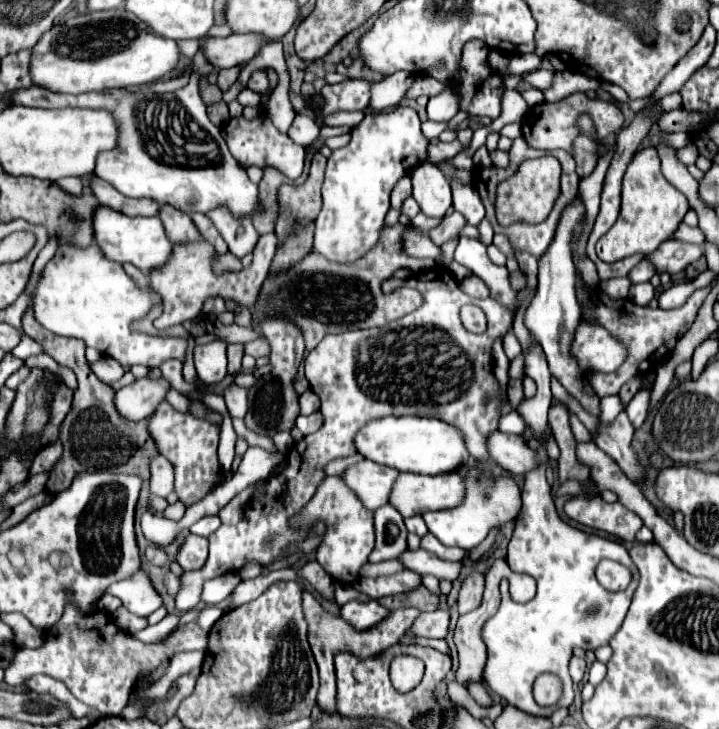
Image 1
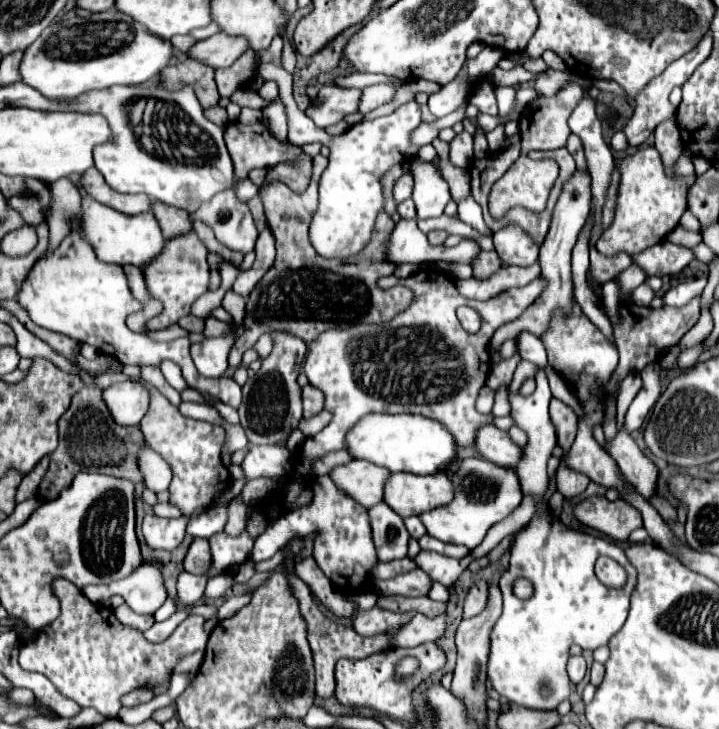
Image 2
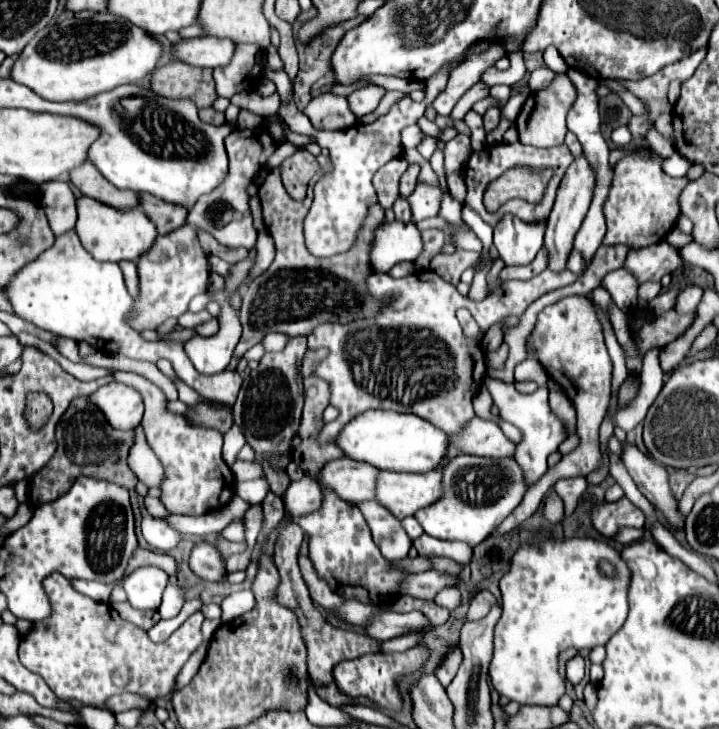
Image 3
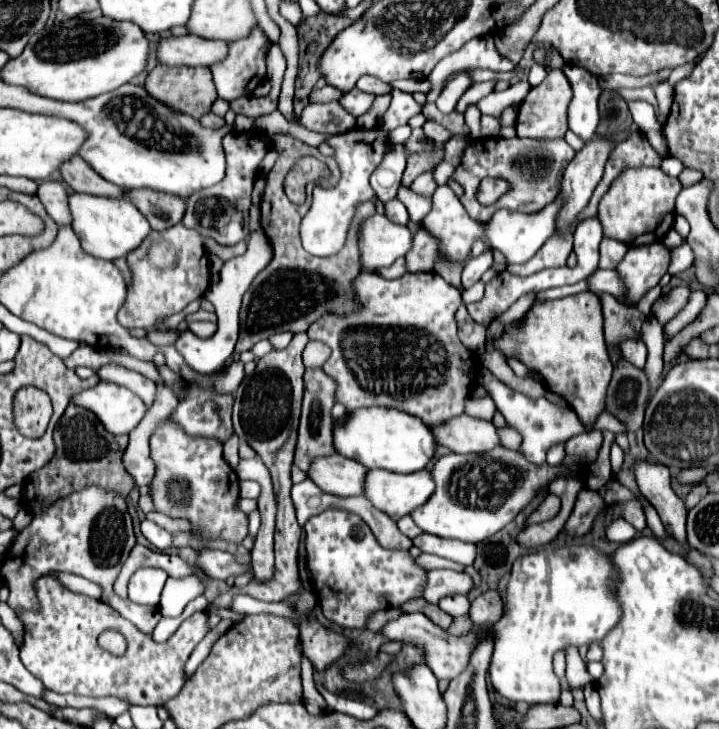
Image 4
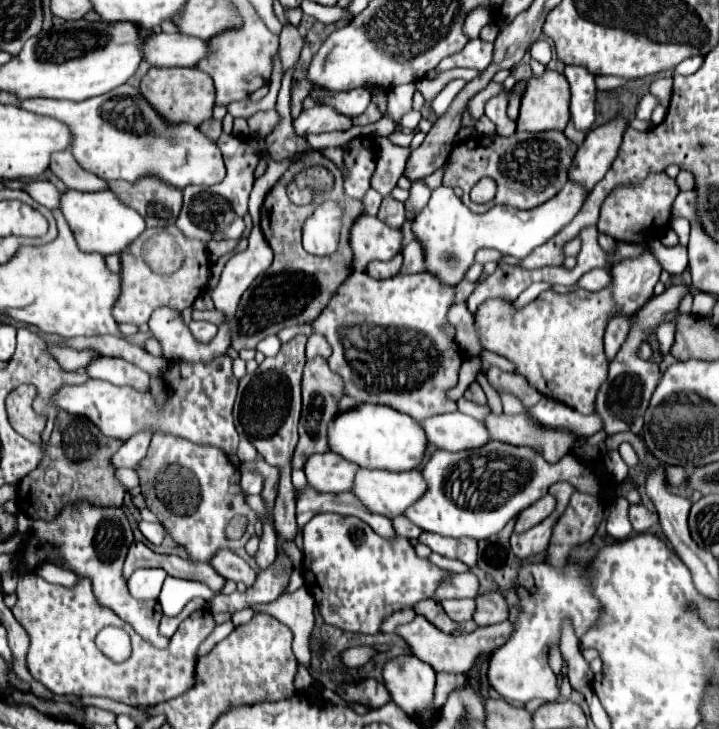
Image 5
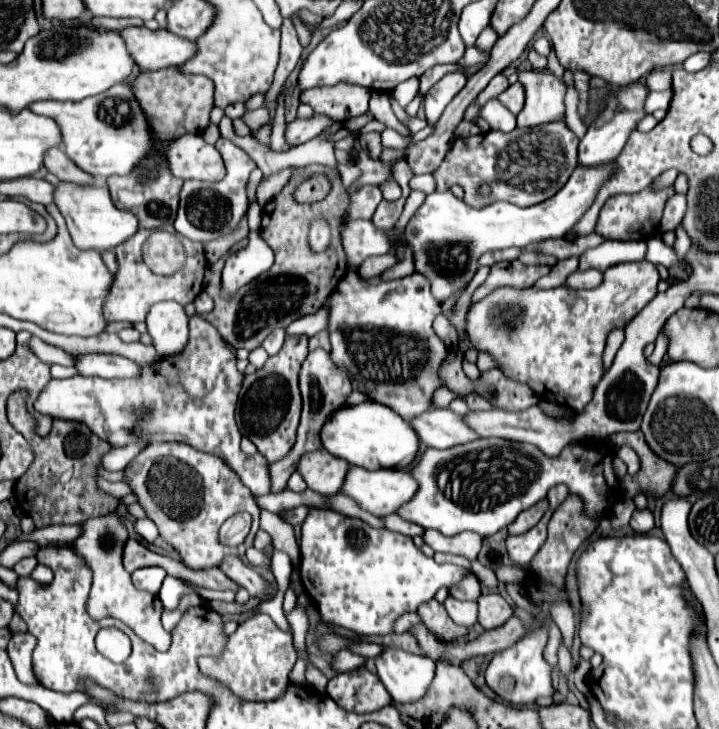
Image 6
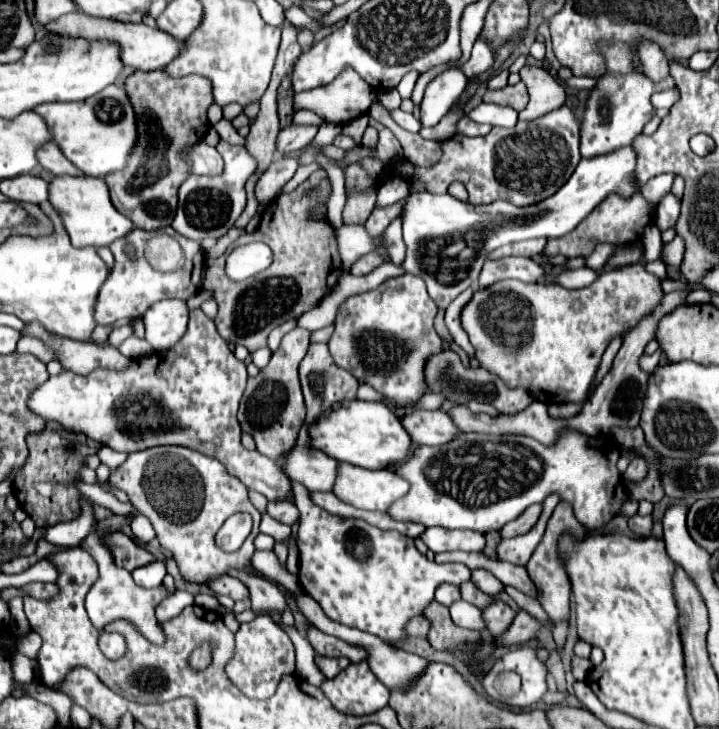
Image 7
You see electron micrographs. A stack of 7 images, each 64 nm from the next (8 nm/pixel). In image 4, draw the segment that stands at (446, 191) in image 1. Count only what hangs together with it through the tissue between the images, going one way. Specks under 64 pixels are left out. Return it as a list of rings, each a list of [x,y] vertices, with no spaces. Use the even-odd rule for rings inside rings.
[[[400,188],[398,198],[404,202],[404,206],[408,208],[410,216],[416,216],[416,222],[420,224],[424,220],[424,216],[432,210],[432,196],[424,196],[424,194],[416,194],[412,190],[404,190]]]

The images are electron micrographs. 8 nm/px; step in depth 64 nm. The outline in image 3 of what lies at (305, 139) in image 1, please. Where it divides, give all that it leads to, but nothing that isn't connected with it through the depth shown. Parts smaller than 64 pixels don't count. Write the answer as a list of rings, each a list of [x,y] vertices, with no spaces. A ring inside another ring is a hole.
[[[264,68],[262,76],[266,80],[272,80],[278,88],[280,94],[280,110],[284,122],[288,128],[296,134],[308,135],[320,146],[326,146],[330,150],[330,160],[332,160],[332,170],[324,174],[318,184],[320,184],[320,200],[318,200],[318,256],[328,258],[336,256],[342,252],[348,252],[358,238],[360,228],[364,226],[364,220],[368,216],[368,210],[372,204],[378,202],[376,188],[372,184],[372,176],[390,160],[400,158],[404,148],[402,148],[402,138],[400,132],[406,126],[412,126],[418,122],[418,118],[424,116],[425,110],[432,104],[432,100],[446,87],[448,72],[438,72],[432,80],[426,82],[426,97],[422,102],[414,102],[412,98],[404,98],[398,104],[392,106],[392,110],[386,116],[380,116],[372,124],[360,124],[358,128],[346,128],[346,130],[326,131],[315,129],[310,120],[296,108],[294,96],[292,96],[292,80],[284,70],[270,70]]]

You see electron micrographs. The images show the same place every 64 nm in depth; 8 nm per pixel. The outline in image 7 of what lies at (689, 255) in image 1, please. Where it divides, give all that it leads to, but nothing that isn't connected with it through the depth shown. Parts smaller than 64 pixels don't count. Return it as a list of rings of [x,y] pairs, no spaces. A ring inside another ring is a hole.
[[[644,262],[610,268],[600,274],[596,284],[580,290],[568,290],[560,284],[544,286],[538,282],[524,284],[516,280],[502,280],[500,284],[492,284],[492,288],[474,292],[472,300],[462,310],[462,326],[470,336],[472,346],[476,348],[476,358],[480,360],[480,364],[490,372],[496,372],[510,388],[524,386],[530,392],[536,392],[532,396],[548,406],[566,402],[584,404],[590,396],[592,382],[596,378],[600,358],[608,342],[614,336],[624,336],[632,326],[636,326],[638,320],[660,302],[660,296],[660,278],[648,272]],[[502,340],[508,340],[508,344],[516,344],[516,340],[526,342],[518,346],[508,346]]]

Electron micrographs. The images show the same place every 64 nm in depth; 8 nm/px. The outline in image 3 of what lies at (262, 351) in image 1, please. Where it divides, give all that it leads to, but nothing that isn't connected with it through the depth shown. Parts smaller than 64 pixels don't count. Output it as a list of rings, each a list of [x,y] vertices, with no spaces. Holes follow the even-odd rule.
[[[270,332],[270,334],[266,334],[266,336],[262,338],[262,346],[264,346],[266,352],[272,352],[272,350],[280,350],[280,348],[284,348],[286,340],[288,340],[288,336],[284,336],[284,334],[276,334],[276,332]]]

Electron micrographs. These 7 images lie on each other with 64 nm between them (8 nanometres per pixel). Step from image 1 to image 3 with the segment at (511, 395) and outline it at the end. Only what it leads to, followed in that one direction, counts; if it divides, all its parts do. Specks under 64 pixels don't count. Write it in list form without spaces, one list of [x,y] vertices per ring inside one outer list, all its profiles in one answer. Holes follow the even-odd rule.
[[[524,360],[516,366],[514,372],[516,382],[524,382],[524,380],[536,380],[538,384],[546,384],[546,370],[540,362],[536,360]]]

